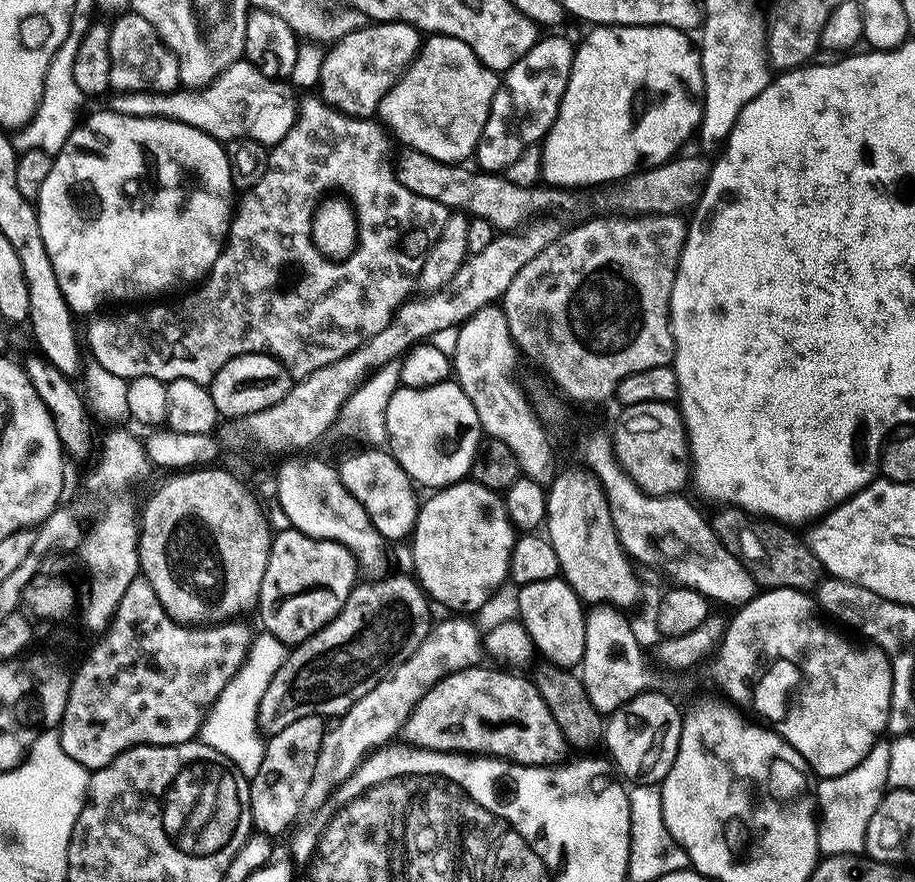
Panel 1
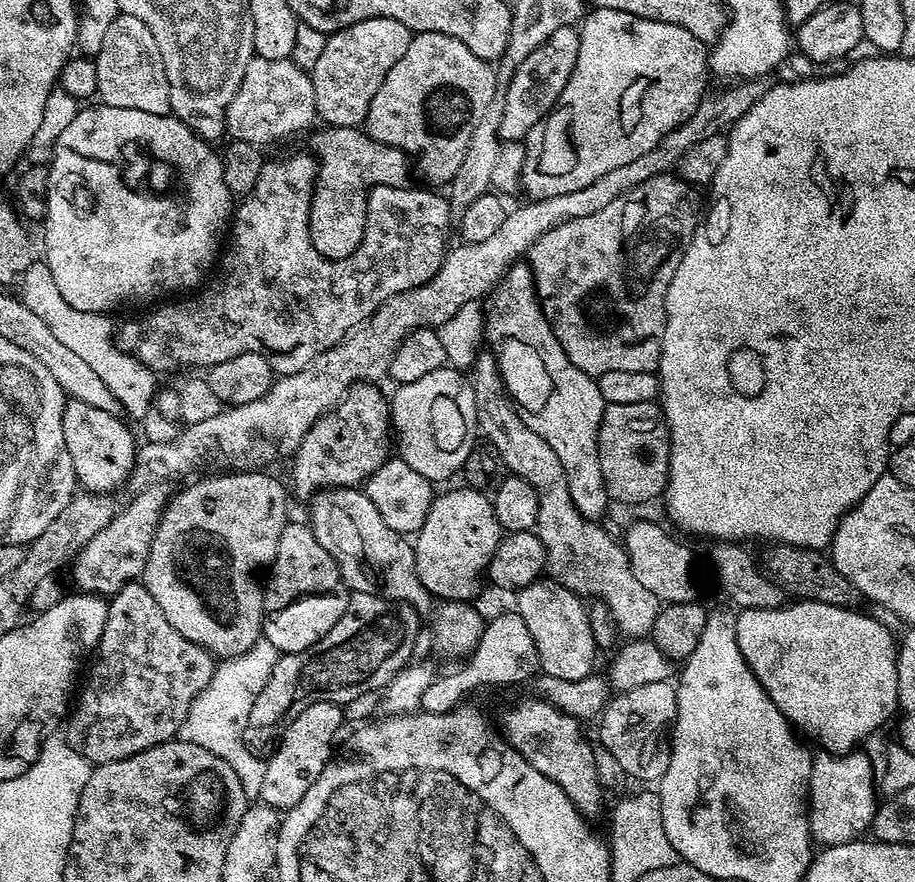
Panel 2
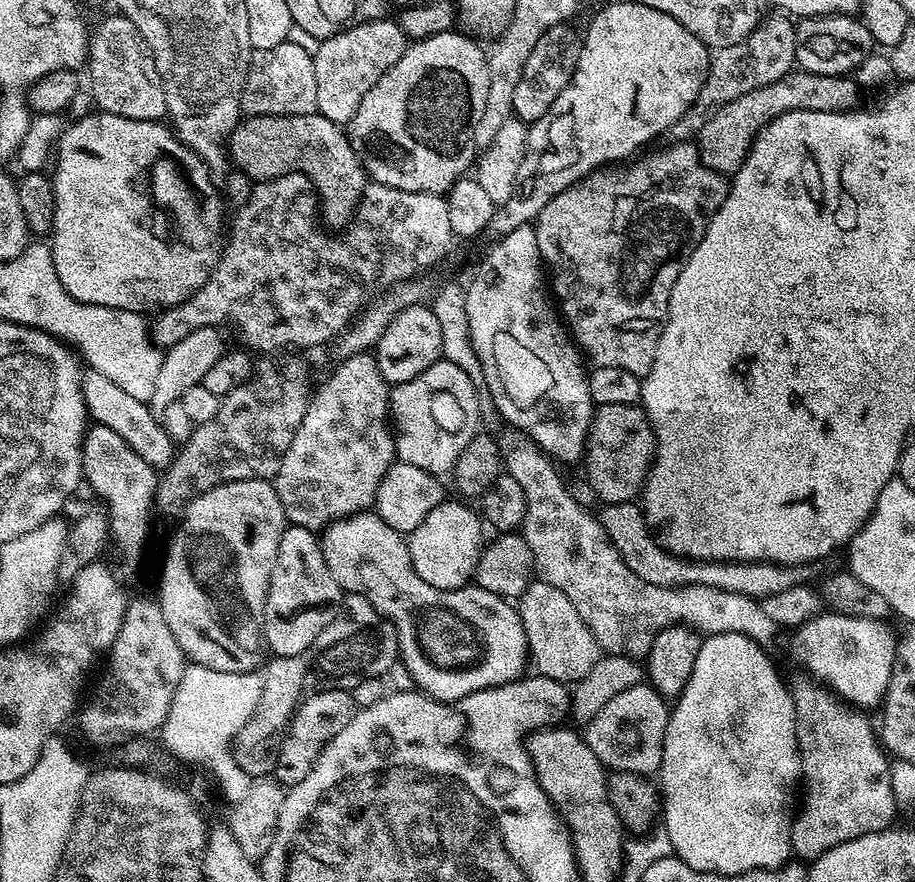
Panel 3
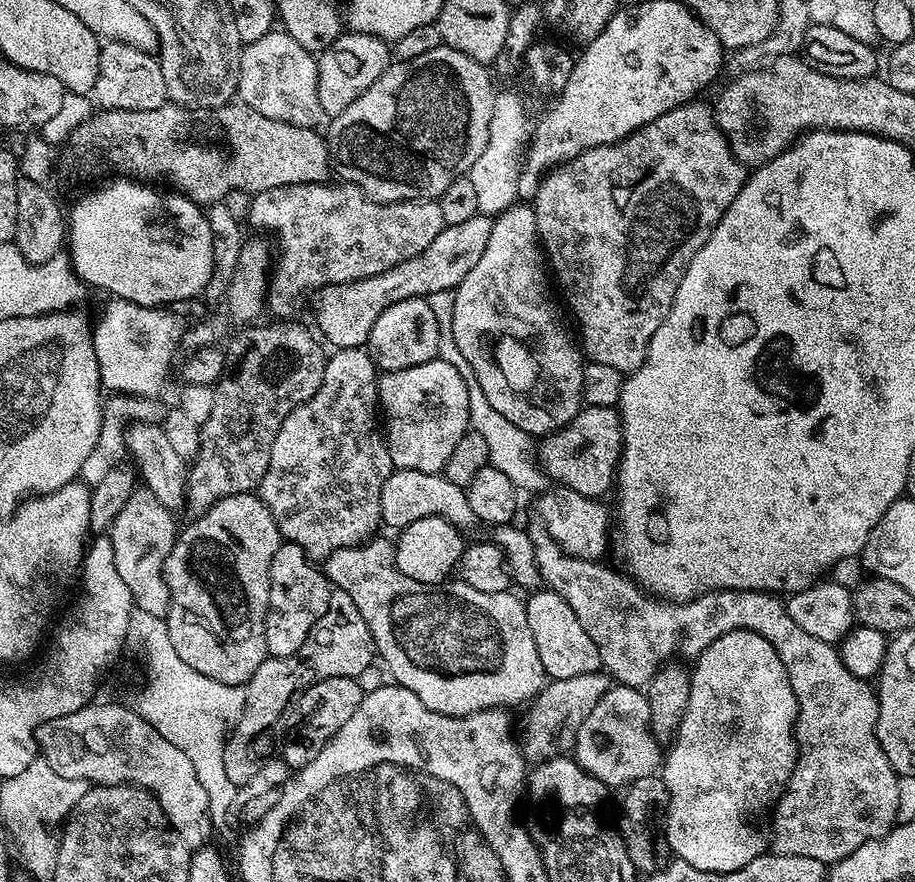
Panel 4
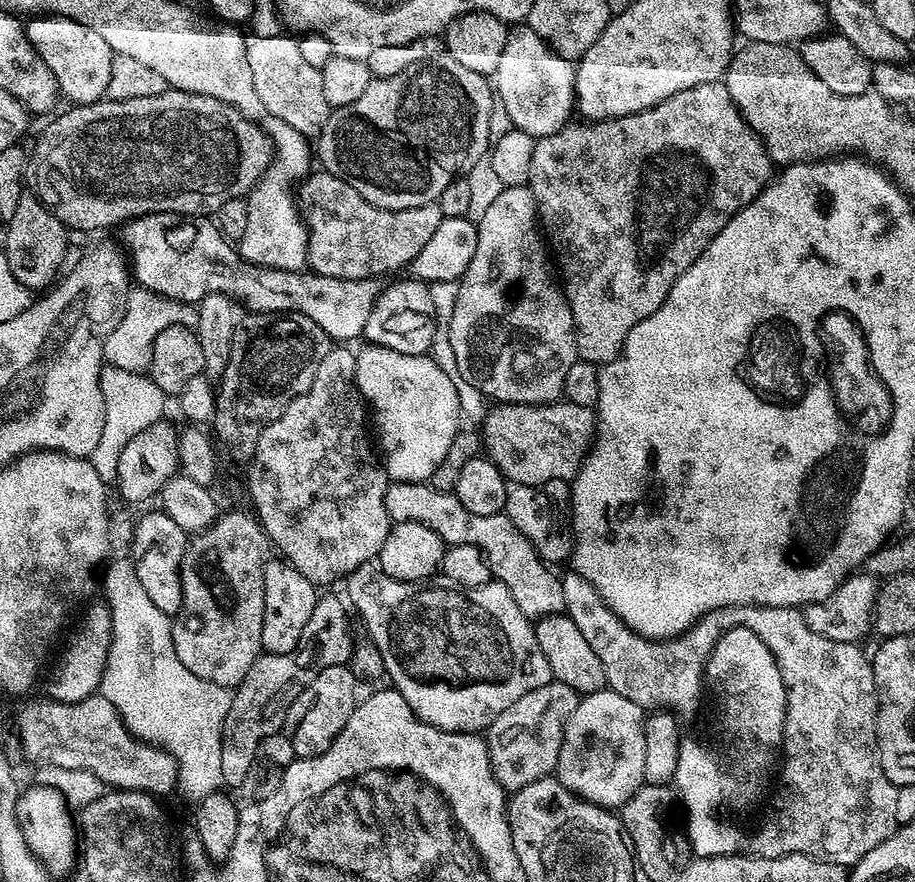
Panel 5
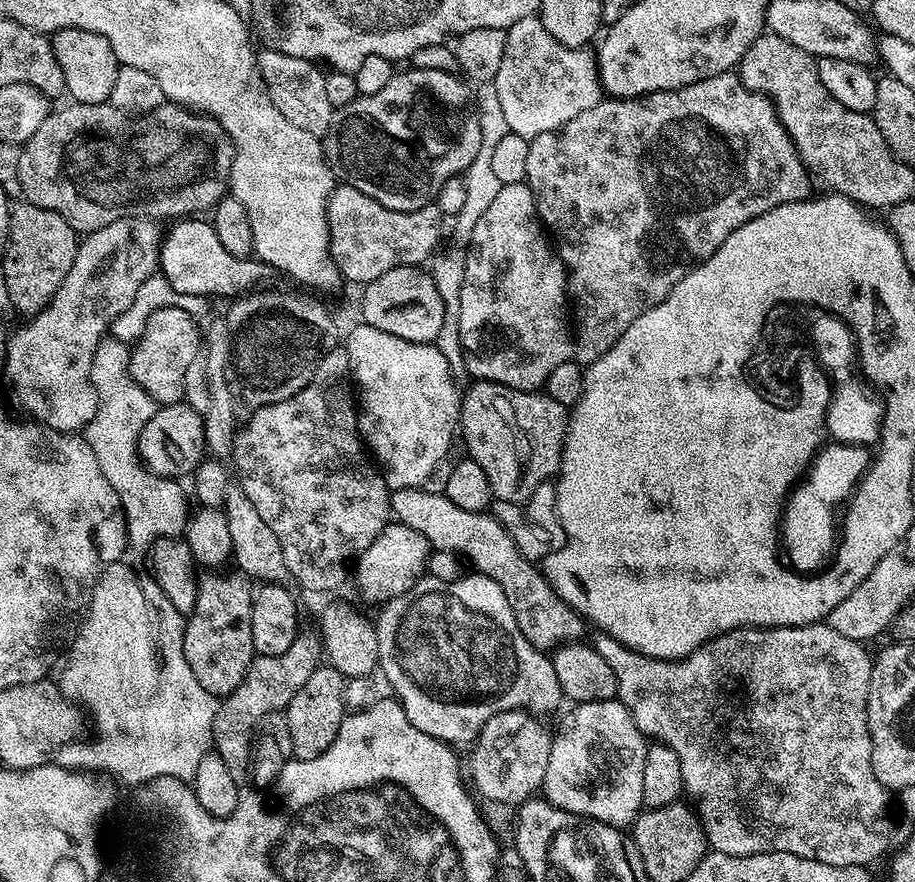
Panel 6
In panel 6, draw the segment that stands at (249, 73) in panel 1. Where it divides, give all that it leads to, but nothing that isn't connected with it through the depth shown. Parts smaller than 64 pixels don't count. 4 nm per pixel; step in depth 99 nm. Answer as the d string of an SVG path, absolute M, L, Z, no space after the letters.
M271 50L261 51L258 63L273 106L282 110L282 114L290 118L294 126L302 126L302 130L306 130L311 136L323 137L332 121L334 109L330 98L326 98L326 86L329 81L316 69L317 65L310 60Z

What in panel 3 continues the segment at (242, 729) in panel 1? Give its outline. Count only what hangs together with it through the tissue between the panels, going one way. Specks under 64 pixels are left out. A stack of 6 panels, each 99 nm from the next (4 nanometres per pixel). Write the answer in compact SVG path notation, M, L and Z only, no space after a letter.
M201 664L185 667L170 702L170 714L158 733L159 739L164 739L165 746L178 759L205 768L220 783L229 805L242 802L242 798L250 794L253 777L247 776L242 766L238 766L232 753L232 741L238 730L246 726L250 714L254 714L254 706L258 706L258 698L262 698L263 681L259 671L230 674L210 670Z

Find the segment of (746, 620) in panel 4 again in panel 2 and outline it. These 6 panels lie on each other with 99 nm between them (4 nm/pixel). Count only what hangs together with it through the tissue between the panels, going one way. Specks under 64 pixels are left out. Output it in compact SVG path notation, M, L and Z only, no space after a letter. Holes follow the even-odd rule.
M491 351L478 352L470 369L470 379L477 429L483 439L495 446L498 454L502 454L502 462L506 462L509 473L526 478L526 482L534 486L534 494L538 494L538 522L534 531L546 550L547 575L581 598L596 596L592 598L608 608L621 637L647 637L662 603L634 578L625 545L619 539L616 541L606 529L599 528L596 525L599 523L585 518L574 506L566 482L566 470L562 470L558 454L554 454L554 450L550 450L550 446L546 446L546 442L538 438L526 422L522 422L520 411L504 391L502 374ZM823 750L815 753L812 762L812 777L808 779L808 821L812 839L817 845L831 846L859 840L871 829L872 820L878 807L878 772L872 767L867 751L853 750L843 754L833 754Z

